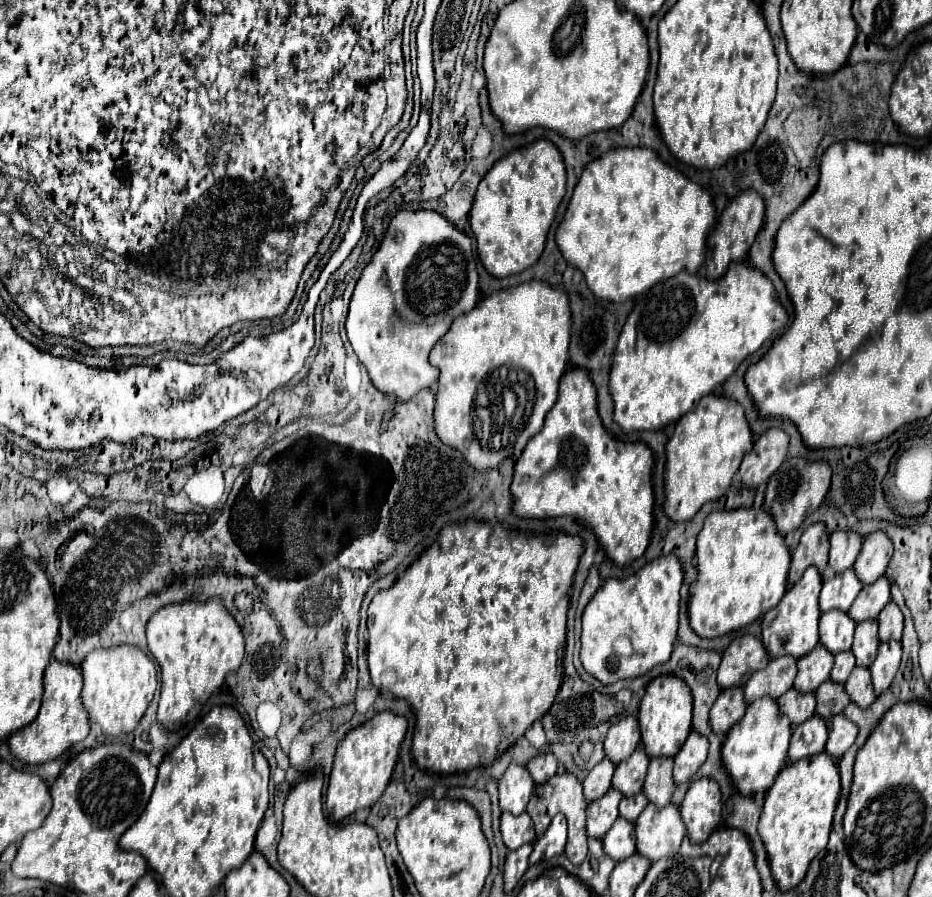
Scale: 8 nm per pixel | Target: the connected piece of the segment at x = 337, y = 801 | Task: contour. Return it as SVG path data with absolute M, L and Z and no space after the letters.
M385 710L375 714L365 724L353 728L341 740L333 762L333 772L329 778L327 804L325 804L327 812L335 820L343 820L359 808L369 808L381 798L397 764L399 748L401 742L405 740L405 732L407 732L407 720L395 712Z

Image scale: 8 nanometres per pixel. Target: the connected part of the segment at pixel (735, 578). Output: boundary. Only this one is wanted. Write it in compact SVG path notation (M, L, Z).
M763 508L711 512L697 536L697 582L691 590L689 624L701 638L717 638L749 626L775 608L787 590L789 548Z

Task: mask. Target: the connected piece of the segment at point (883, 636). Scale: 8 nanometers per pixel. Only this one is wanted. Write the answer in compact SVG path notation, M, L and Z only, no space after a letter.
M891 600L879 614L879 640L887 642L887 640L901 640L901 632L903 632L903 614L899 610L899 606Z

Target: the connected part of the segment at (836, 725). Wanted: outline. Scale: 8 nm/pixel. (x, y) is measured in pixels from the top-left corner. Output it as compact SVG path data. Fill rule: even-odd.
M837 714L829 718L829 740L827 740L825 750L835 760L839 760L847 752L847 748L855 742L857 734L859 734L857 724L851 722L845 714Z

